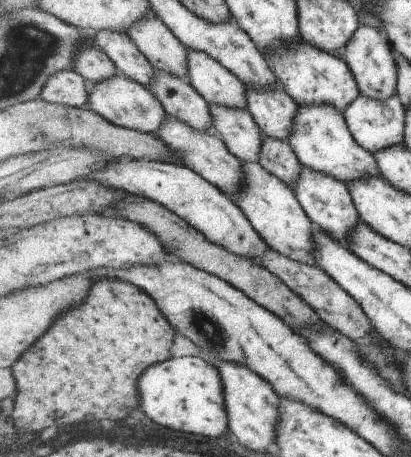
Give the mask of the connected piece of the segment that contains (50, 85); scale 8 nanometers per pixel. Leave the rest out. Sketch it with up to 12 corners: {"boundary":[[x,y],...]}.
{"boundary":[[75,70],[49,78],[41,98],[85,109],[89,82]]}

